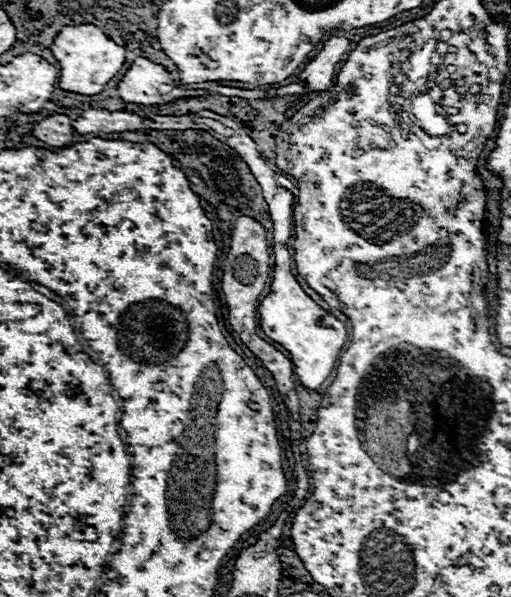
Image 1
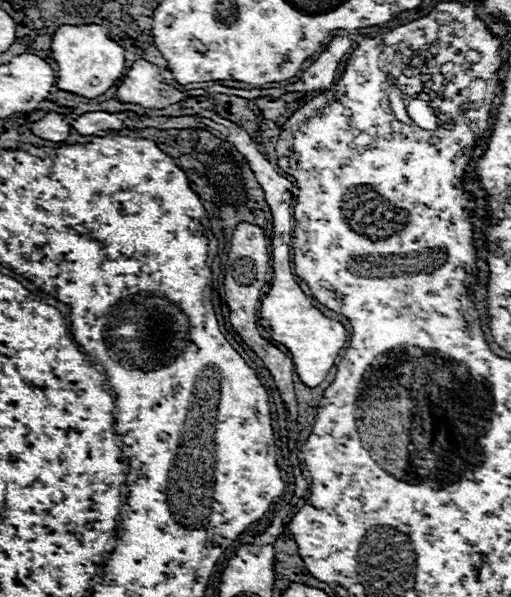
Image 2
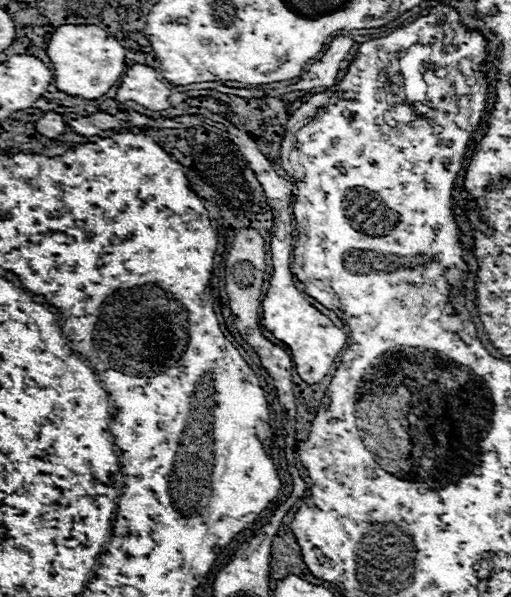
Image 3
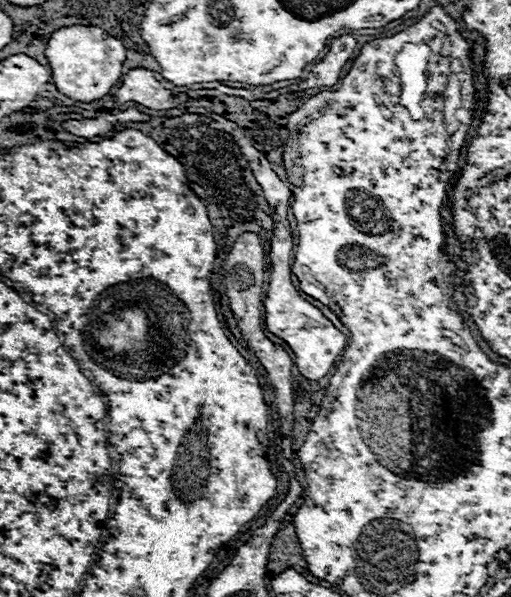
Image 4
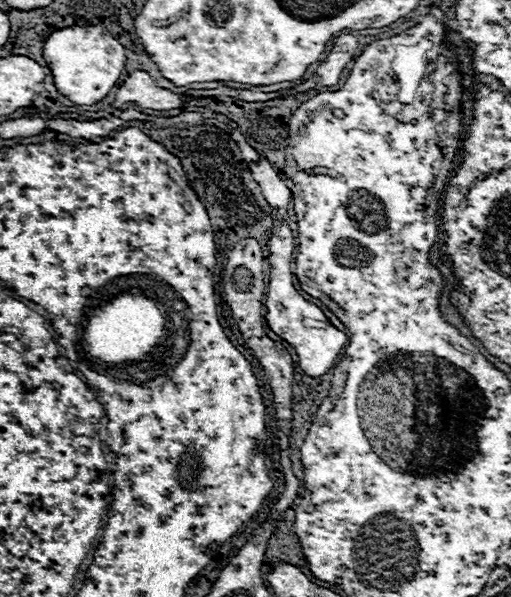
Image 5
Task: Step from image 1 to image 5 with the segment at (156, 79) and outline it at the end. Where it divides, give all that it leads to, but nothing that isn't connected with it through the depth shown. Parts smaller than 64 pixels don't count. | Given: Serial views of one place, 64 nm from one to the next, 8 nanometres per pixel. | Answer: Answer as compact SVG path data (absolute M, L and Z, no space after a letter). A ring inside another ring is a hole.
M136 70L128 74L124 84L118 88L114 106L120 108L124 102L134 102L142 108L172 110L172 108L180 108L186 102L186 96L188 94L174 94L166 88L158 88L148 72Z

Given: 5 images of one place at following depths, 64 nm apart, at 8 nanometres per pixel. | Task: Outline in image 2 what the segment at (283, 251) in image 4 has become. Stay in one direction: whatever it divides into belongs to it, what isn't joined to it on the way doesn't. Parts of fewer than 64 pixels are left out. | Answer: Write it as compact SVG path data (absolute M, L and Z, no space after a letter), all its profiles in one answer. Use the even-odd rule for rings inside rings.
M284 234L282 238L272 238L272 268L280 272L274 272L270 292L262 300L260 324L272 332L272 338L276 342L284 344L290 350L300 380L306 386L314 388L326 378L326 374L334 366L338 352L344 348L346 328L340 322L324 316L318 308L314 308L310 304L310 298L296 284L290 268L290 234Z

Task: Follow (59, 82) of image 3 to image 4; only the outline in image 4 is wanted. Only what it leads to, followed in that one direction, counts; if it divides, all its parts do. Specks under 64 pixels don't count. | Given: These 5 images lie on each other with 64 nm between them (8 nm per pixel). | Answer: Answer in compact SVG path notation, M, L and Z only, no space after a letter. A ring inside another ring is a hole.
M60 28L50 36L44 54L52 68L56 88L76 102L96 102L104 98L122 78L126 60L124 44L102 28Z

